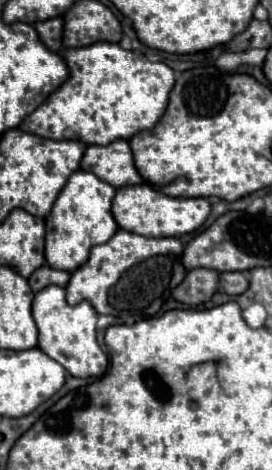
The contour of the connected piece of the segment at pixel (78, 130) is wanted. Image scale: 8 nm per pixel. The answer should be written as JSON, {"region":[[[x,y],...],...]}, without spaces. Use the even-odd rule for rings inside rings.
{"region":[[[105,41],[81,49],[67,49],[65,61],[71,69],[69,79],[19,129],[47,139],[79,139],[87,145],[109,145],[111,141],[131,139],[139,131],[153,129],[167,109],[175,75],[161,61],[153,63],[145,55]]]}

